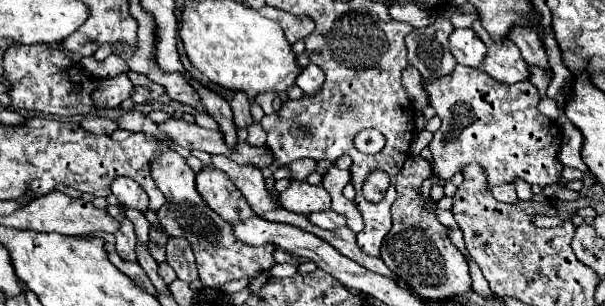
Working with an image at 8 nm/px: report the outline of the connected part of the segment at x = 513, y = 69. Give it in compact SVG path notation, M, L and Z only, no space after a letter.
M479 18L473 22L471 28L487 46L483 70L489 76L505 84L515 84L515 82L529 78L527 62L523 60L519 48L509 38L505 38L505 42L493 42L493 38L489 38L489 32L481 26Z

